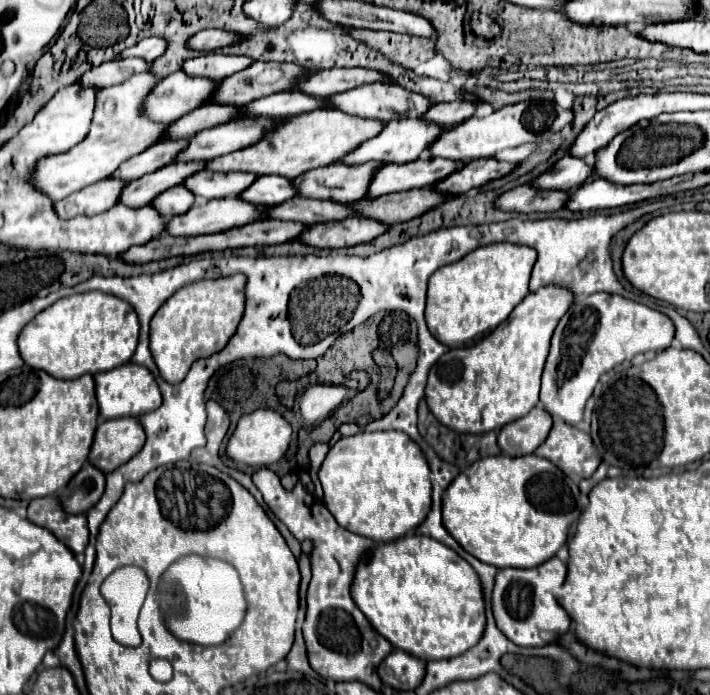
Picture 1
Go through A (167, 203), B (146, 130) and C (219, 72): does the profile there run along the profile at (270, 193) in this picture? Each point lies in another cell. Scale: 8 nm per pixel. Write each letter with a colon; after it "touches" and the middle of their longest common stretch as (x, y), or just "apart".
A: apart
B: apart
C: apart

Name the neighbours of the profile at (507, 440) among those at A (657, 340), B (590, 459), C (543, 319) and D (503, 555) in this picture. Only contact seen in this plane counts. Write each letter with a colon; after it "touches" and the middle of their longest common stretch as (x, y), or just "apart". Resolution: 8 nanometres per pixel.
A: touches (546, 411)
B: touches (546, 436)
C: touches (518, 418)
D: touches (517, 456)

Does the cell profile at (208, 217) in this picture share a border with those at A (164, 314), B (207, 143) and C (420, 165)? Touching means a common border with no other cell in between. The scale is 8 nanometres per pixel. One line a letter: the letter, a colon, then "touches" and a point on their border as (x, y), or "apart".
A: apart
B: apart
C: apart

